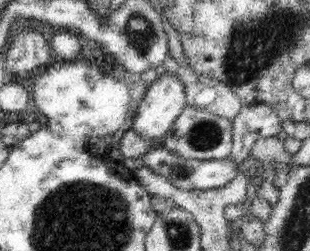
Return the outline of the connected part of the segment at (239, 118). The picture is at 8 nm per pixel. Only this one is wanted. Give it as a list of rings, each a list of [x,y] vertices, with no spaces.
[[[271,105],[243,106],[232,122],[232,151],[229,157],[236,163],[236,168],[250,156],[253,145],[259,139],[277,136],[282,131],[282,125],[283,121],[281,121]]]

